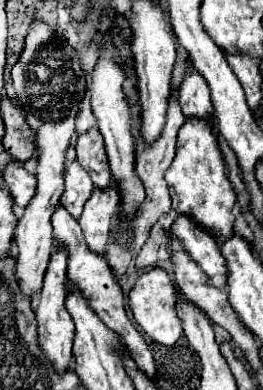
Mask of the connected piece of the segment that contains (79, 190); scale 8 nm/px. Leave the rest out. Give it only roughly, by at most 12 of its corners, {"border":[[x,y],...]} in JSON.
{"border":[[78,161],[66,169],[60,205],[80,217],[94,183]]}

